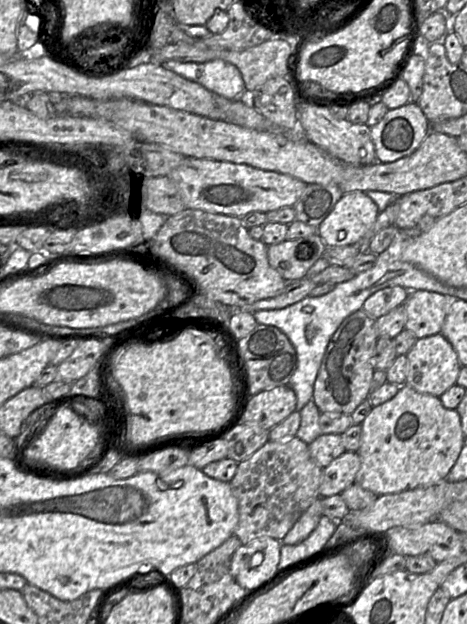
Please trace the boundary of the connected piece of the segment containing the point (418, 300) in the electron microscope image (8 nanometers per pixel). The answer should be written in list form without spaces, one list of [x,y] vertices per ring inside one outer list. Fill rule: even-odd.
[[[428,290],[411,291],[404,303],[406,326],[417,339],[441,333],[450,299]]]

